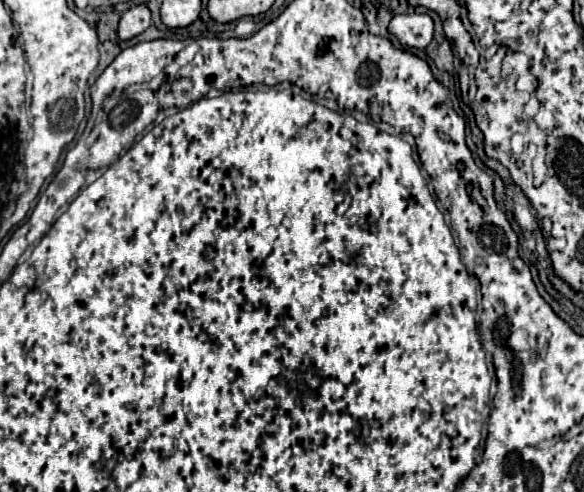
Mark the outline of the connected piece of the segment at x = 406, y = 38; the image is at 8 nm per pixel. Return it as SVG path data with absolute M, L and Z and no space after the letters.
M396 14L388 30L410 48L426 48L432 40L434 22L428 14Z

